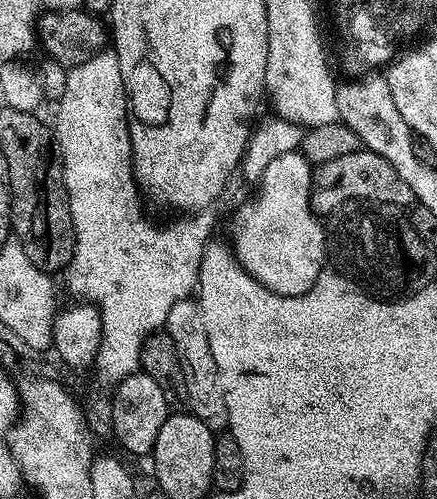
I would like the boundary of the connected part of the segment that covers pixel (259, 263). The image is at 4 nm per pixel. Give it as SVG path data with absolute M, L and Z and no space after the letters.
M297 149L284 152L284 156L276 156L264 170L254 200L242 208L240 206L233 215L231 243L238 262L257 282L280 296L300 296L308 292L308 288L312 288L312 284L316 284L318 277L323 274L325 266L322 265L328 262L328 235L324 222L314 215L310 207L313 185L312 163Z

